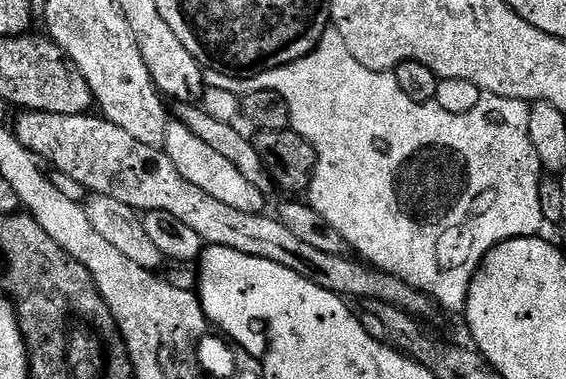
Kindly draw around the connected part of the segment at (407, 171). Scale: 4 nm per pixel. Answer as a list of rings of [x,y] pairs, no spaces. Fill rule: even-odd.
[[[333,26],[328,27],[327,33],[319,39],[319,45],[308,56],[303,56],[300,60],[294,60],[280,68],[259,73],[257,84],[258,87],[272,89],[285,98],[285,102],[291,105],[291,128],[313,146],[315,177],[311,179],[309,189],[311,208],[317,210],[317,214],[321,214],[321,218],[325,218],[325,222],[329,222],[329,226],[333,226],[333,230],[337,230],[337,234],[341,234],[341,238],[345,238],[354,251],[356,248],[360,252],[358,255],[370,267],[380,268],[383,272],[409,282],[409,286],[431,297],[442,311],[444,308],[447,312],[462,313],[466,309],[469,286],[473,282],[479,263],[491,253],[492,248],[522,236],[538,237],[542,233],[539,231],[545,228],[539,193],[544,171],[537,158],[537,150],[533,150],[533,142],[529,138],[531,109],[528,101],[484,94],[481,102],[477,102],[477,106],[473,106],[469,114],[449,114],[449,110],[441,110],[441,106],[434,102],[418,104],[413,102],[413,98],[405,95],[405,90],[401,90],[401,86],[397,86],[397,78],[394,74],[374,72],[361,66],[361,62],[357,62],[357,58],[349,54],[349,46],[345,46],[345,38],[341,38],[341,34]]]

